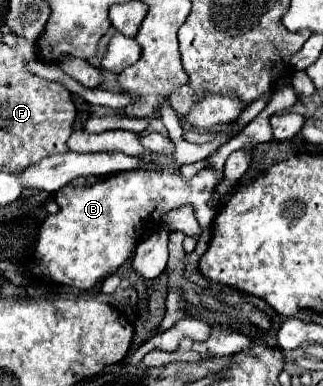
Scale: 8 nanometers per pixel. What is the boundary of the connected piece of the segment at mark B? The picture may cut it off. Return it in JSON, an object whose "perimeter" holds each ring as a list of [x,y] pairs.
{"perimeter":[[[204,168],[196,172],[190,180],[182,178],[180,170],[136,170],[136,172],[118,172],[104,178],[80,178],[80,182],[74,182],[72,186],[66,186],[64,190],[56,192],[58,212],[48,214],[48,218],[40,224],[38,230],[38,242],[34,248],[36,266],[40,272],[48,274],[54,282],[74,286],[80,290],[90,290],[98,280],[104,280],[112,272],[116,272],[134,252],[138,240],[162,226],[162,216],[170,210],[182,208],[190,204],[194,208],[194,216],[200,222],[200,226],[208,228],[214,220],[214,208],[208,204],[210,198],[216,194],[218,184],[222,182],[222,174],[216,174],[212,168]]]}

